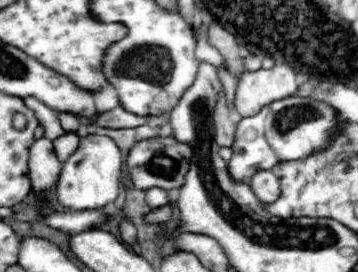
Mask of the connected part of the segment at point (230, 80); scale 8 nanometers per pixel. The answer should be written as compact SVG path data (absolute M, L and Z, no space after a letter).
M226 69L220 71L220 79L224 83L224 91L228 93L228 99L230 99L230 105L234 103L234 87L236 87L236 77L232 73L228 73Z

